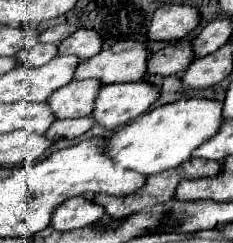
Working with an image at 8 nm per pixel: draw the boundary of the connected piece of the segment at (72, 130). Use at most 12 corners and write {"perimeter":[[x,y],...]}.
{"perimeter":[[92,116],[56,120],[46,136],[78,138],[96,122]]}

